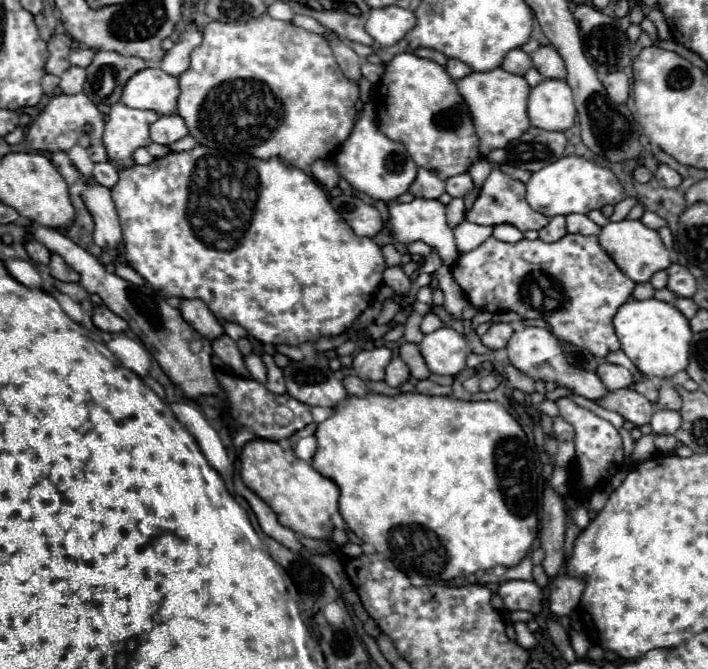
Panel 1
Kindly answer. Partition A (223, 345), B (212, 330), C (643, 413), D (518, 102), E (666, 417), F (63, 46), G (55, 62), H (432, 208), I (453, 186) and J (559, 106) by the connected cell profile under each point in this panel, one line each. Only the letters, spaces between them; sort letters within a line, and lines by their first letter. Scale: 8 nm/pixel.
A
B
C
D
E
F G
H
I
J

